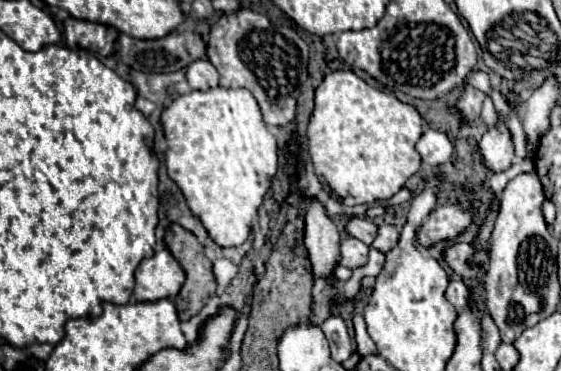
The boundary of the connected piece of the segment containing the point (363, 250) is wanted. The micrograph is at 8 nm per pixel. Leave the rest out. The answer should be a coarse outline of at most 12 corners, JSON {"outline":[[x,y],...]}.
{"outline":[[341,240],[339,266],[351,270],[367,264],[367,244]]}

